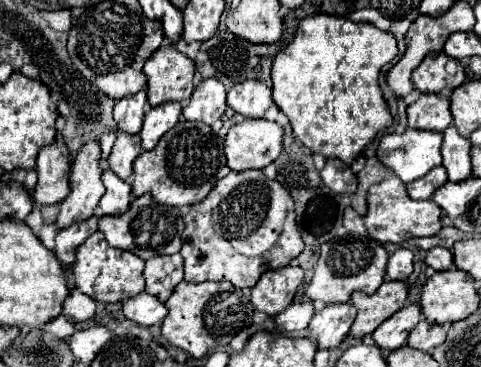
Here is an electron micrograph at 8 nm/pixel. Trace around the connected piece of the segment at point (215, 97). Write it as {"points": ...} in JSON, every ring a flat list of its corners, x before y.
{"points":[[216,78,202,80,186,106,186,120,200,120,204,124,216,122,226,110,226,90]]}

